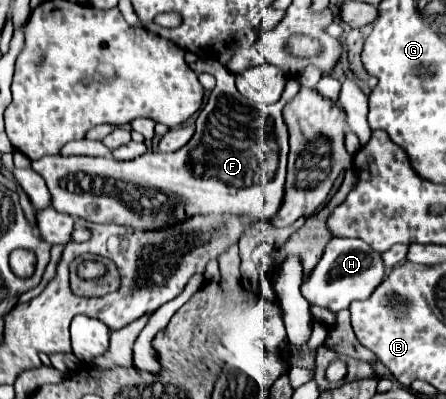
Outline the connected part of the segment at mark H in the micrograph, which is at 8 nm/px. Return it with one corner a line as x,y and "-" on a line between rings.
331,240
325,248
323,258
313,268
309,278
303,282
301,292
307,298
309,304
329,308
333,312
339,312
343,308
349,308
353,300
369,298
379,282
383,282
385,268
383,258
379,252
371,250
363,240

